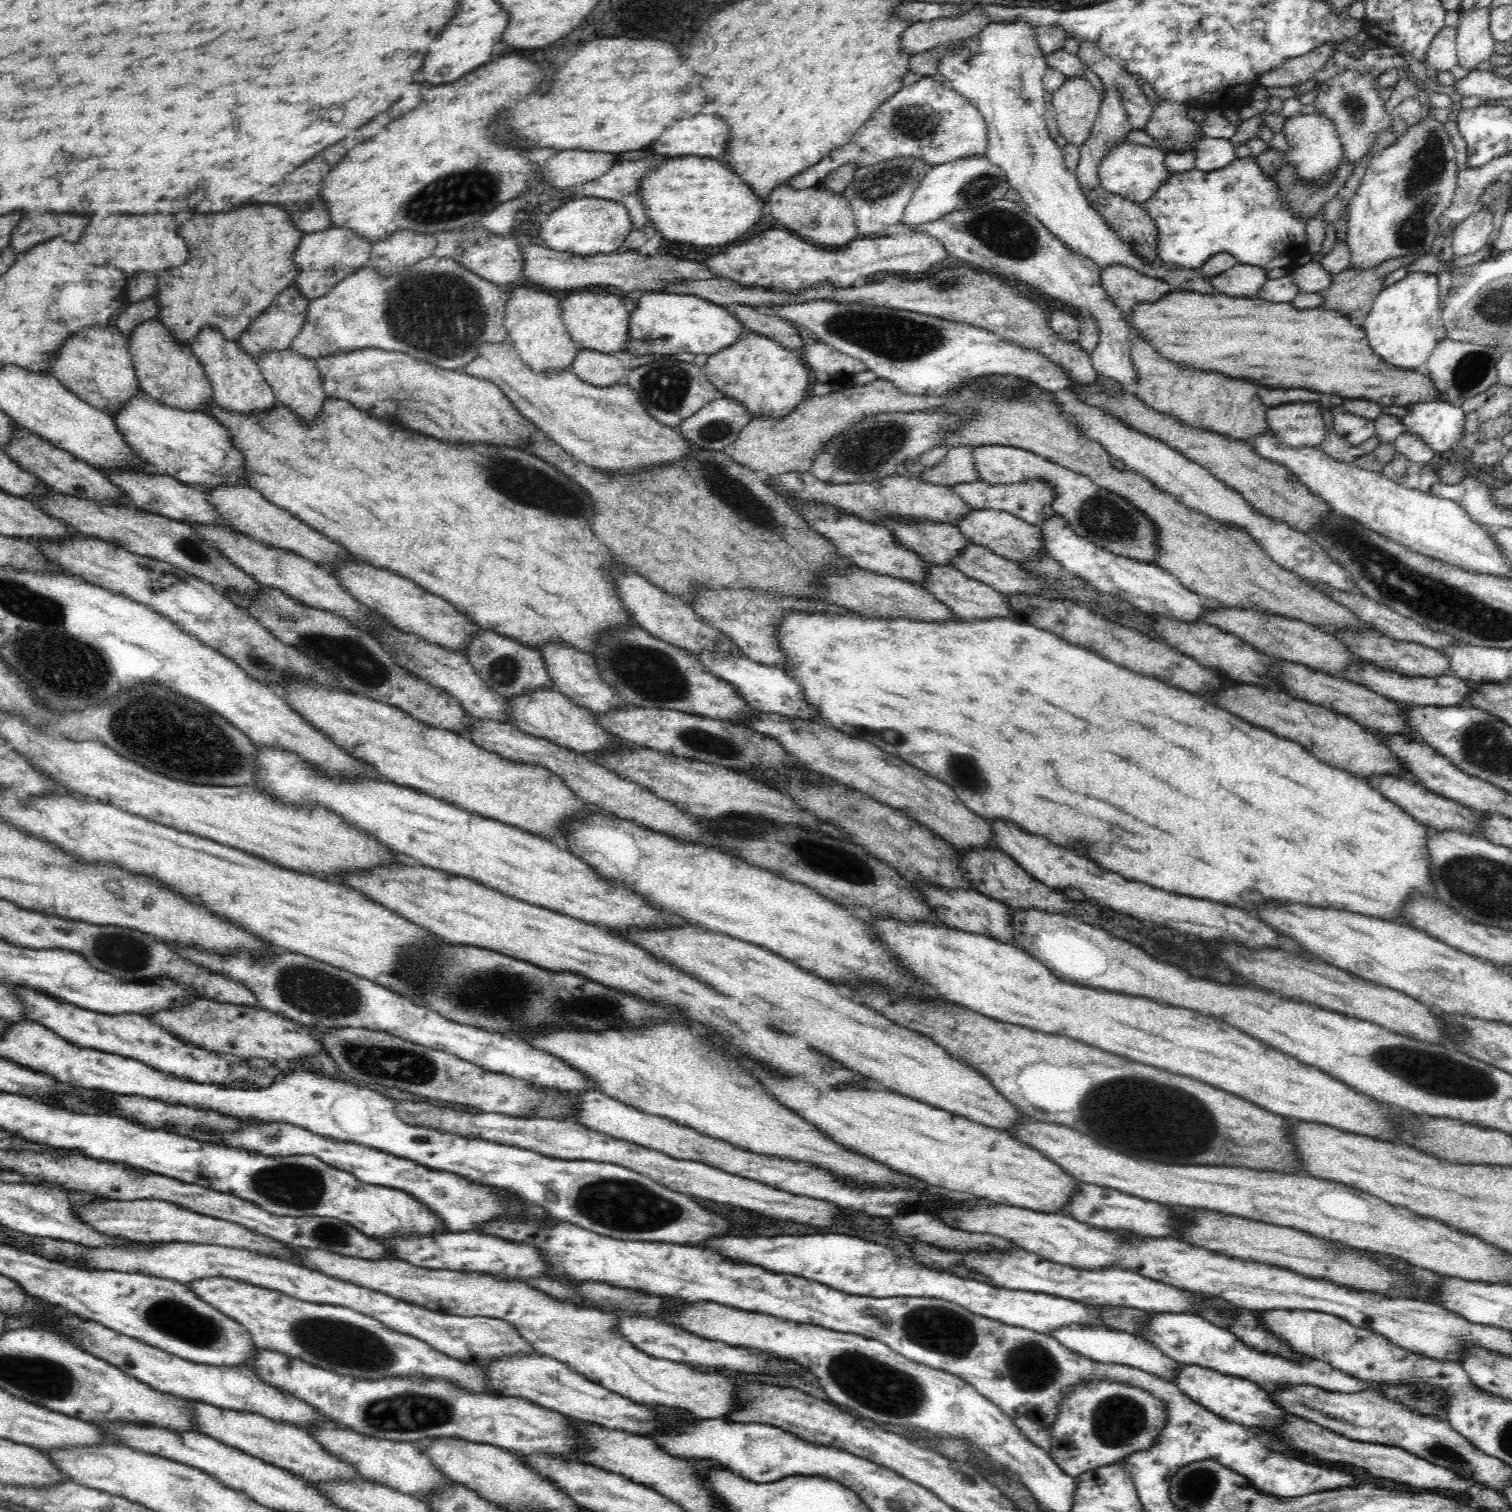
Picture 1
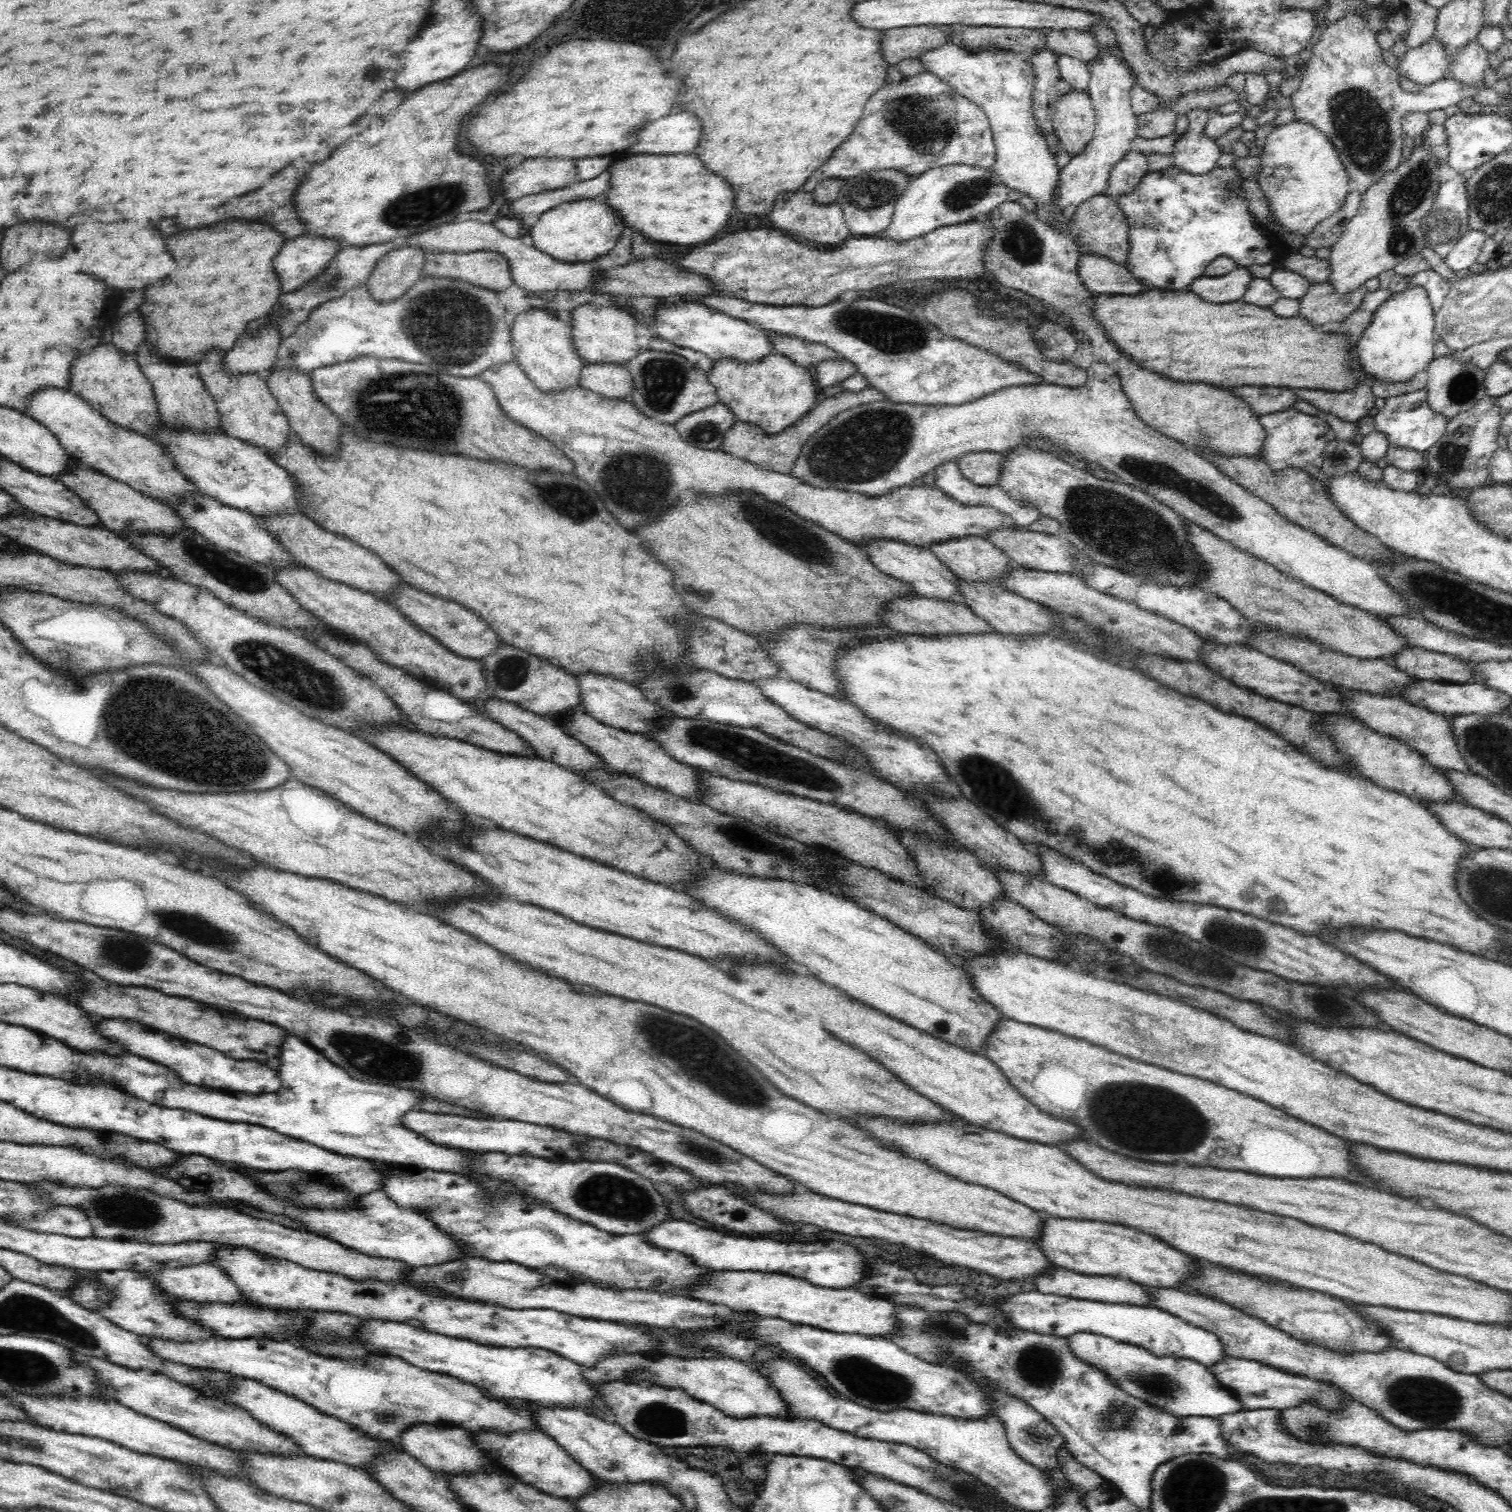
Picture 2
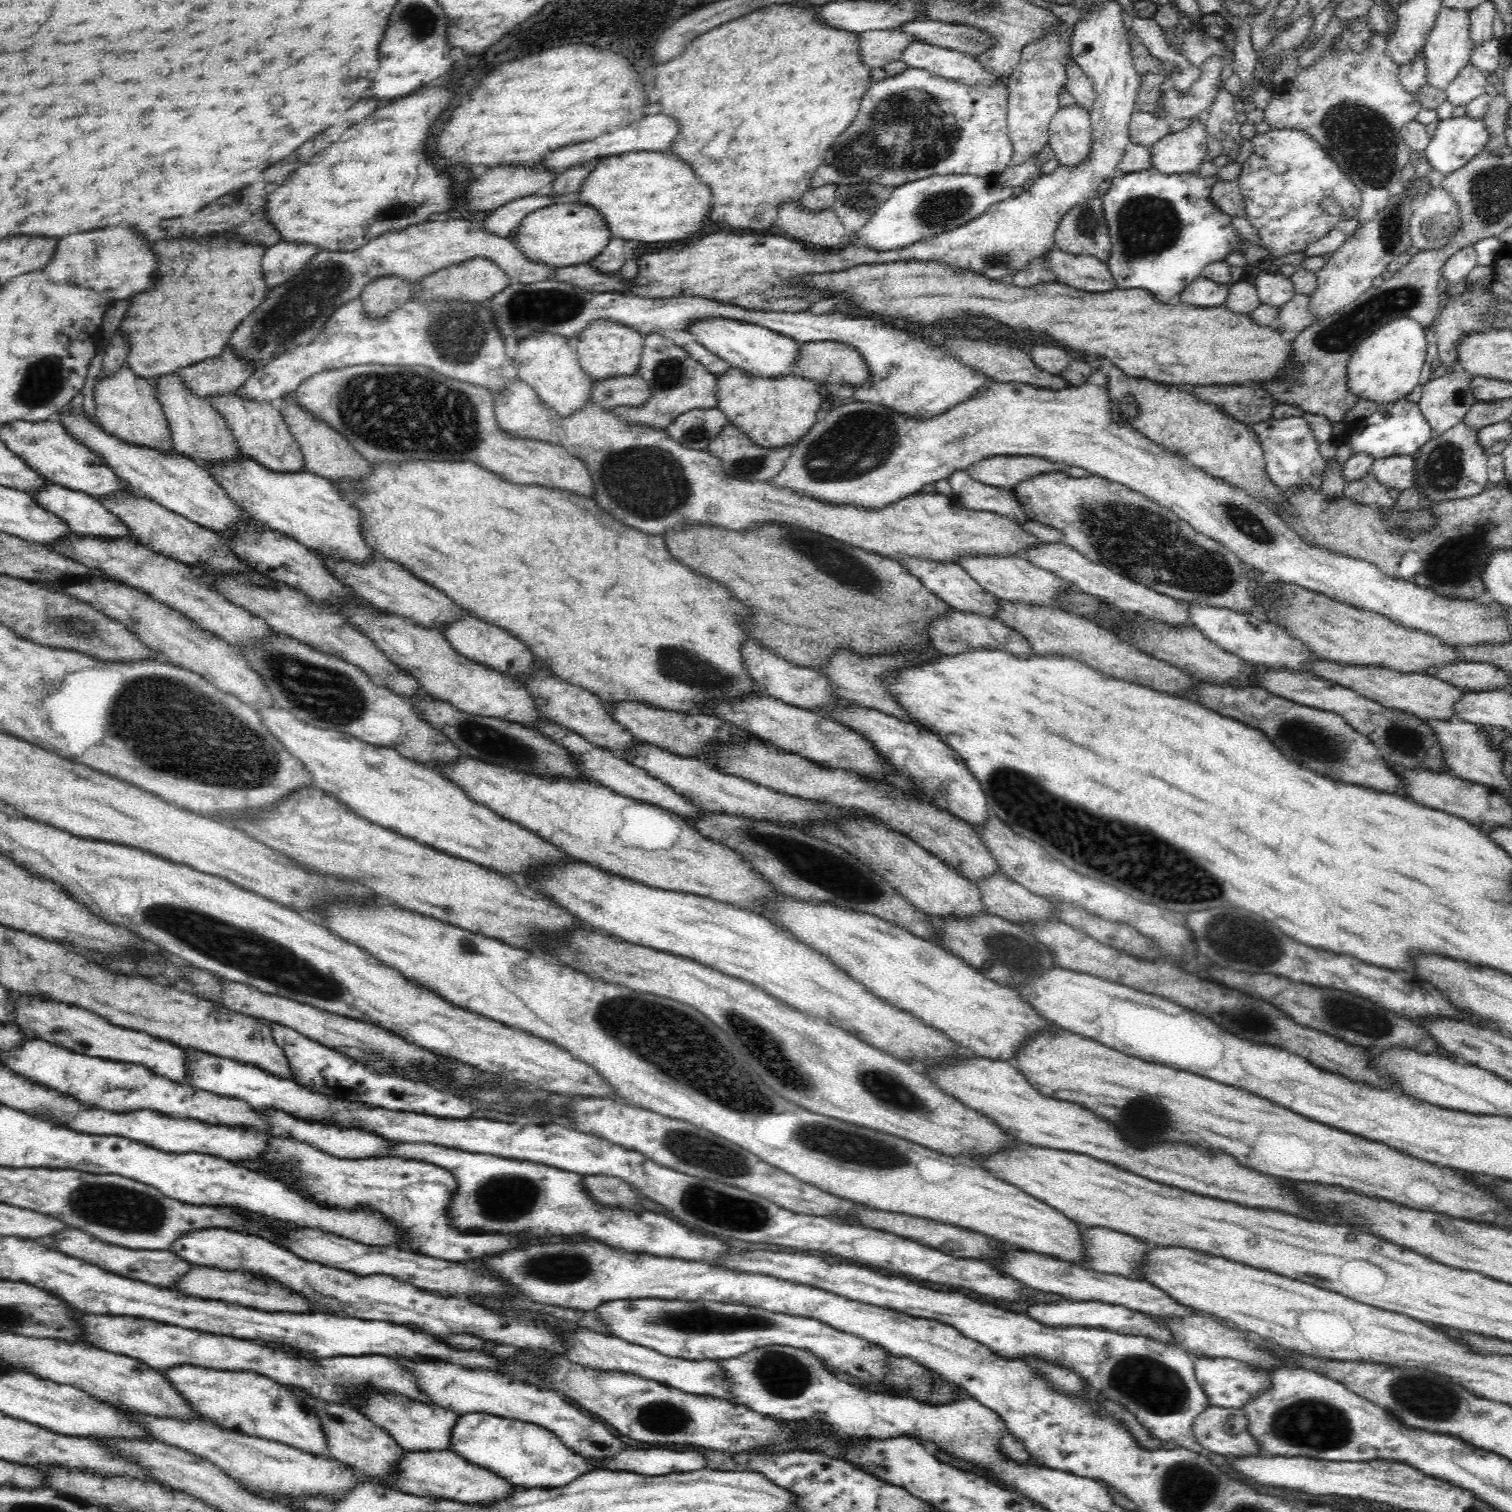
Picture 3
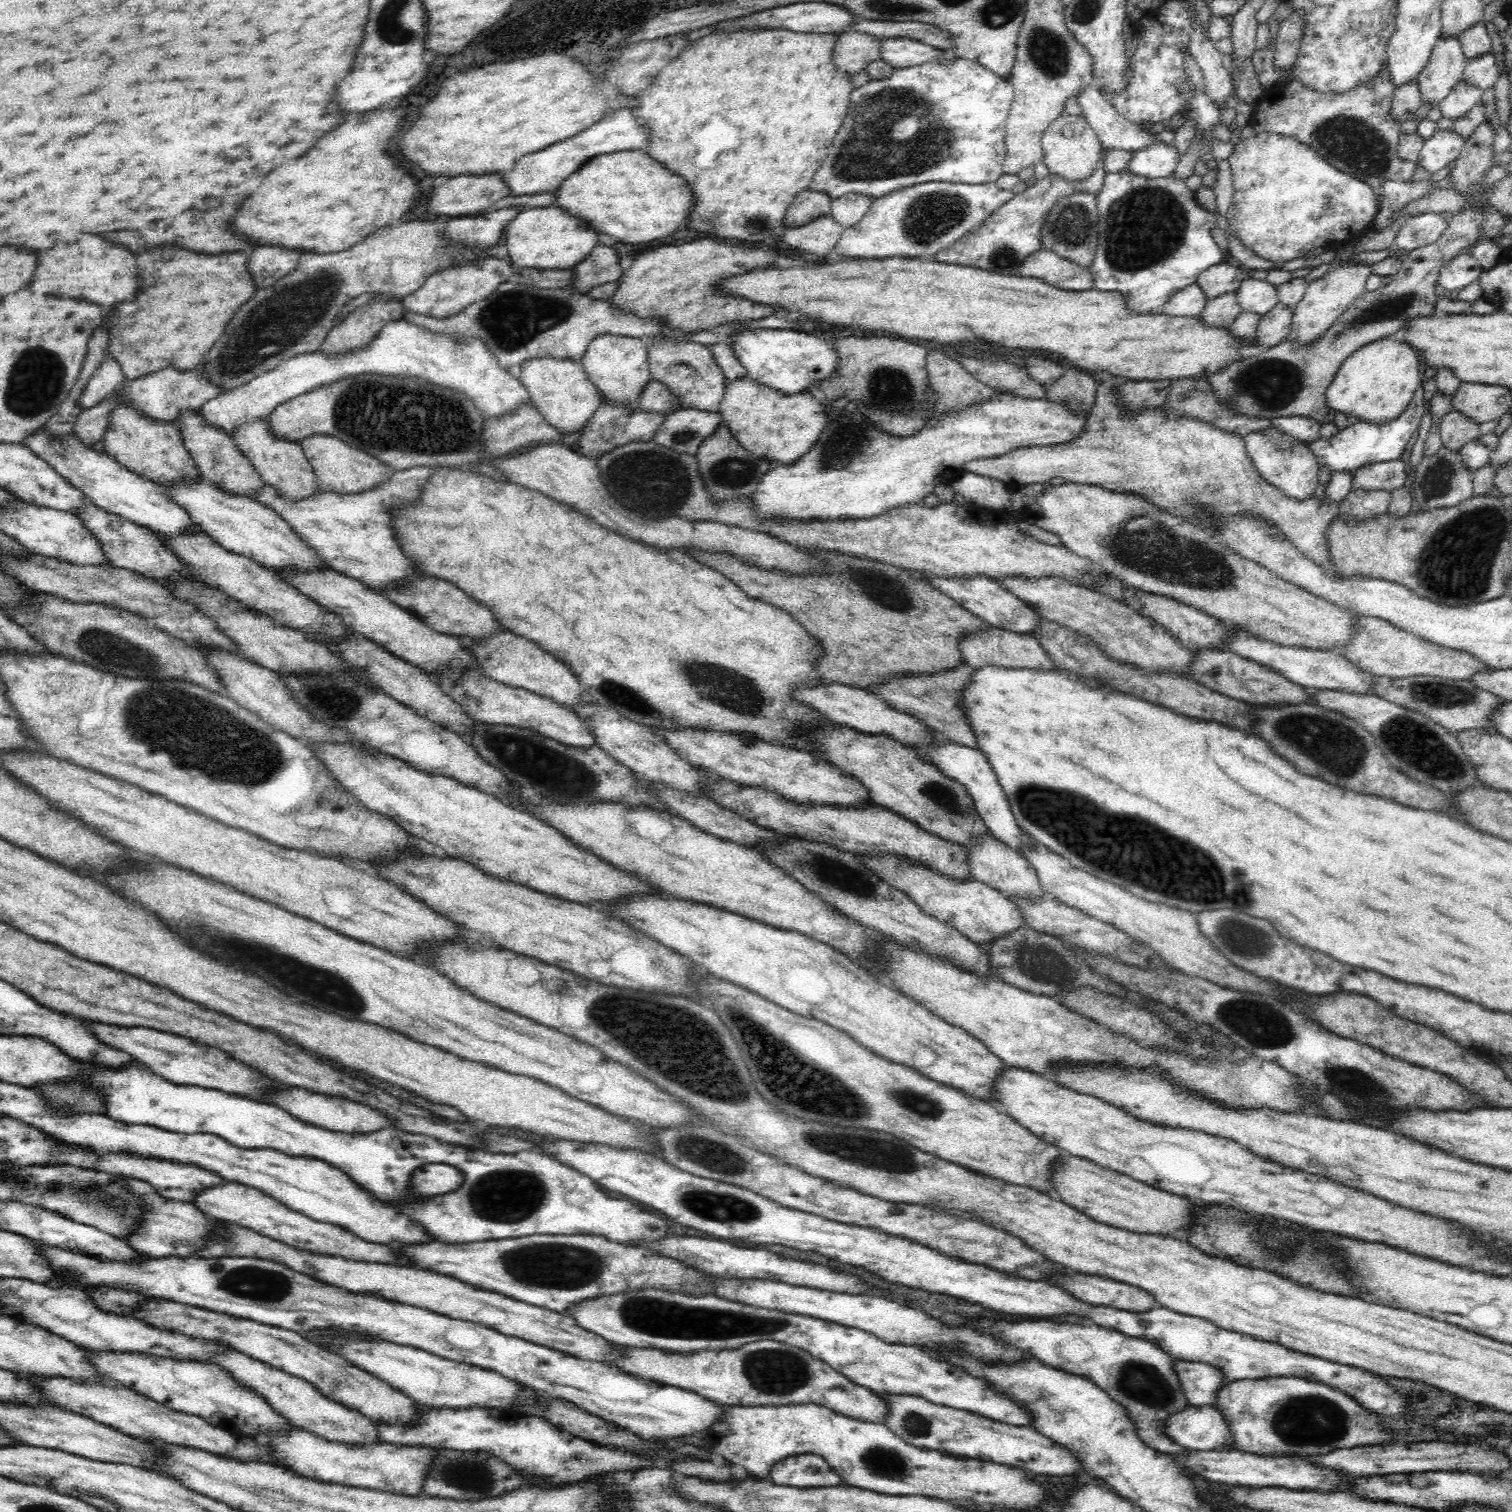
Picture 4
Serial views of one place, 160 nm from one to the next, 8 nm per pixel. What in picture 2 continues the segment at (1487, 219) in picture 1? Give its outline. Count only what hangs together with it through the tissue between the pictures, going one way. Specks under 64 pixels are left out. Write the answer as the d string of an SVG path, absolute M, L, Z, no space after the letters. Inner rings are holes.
M1469 229L1460 240L1454 244L1450 252L1443 258L1450 270L1458 272L1458 270L1467 269L1477 262L1477 258L1481 253L1487 234L1482 230Z

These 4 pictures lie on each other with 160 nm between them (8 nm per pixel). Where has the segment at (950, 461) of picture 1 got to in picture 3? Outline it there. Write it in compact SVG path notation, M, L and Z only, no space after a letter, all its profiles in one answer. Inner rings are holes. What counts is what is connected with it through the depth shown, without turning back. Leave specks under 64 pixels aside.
M988 456L972 462L965 471L976 481L999 489L1011 489L1020 480L1065 470L1066 465L1033 456Z

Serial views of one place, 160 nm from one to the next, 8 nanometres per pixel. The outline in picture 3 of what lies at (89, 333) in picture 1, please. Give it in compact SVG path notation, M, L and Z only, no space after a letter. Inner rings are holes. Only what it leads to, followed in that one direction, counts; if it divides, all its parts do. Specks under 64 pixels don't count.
M128 363L118 366L118 370L108 374L103 374L100 370L96 378L92 388L93 401L95 418L102 430L132 444L155 448L162 452L173 450L166 417L160 408L160 403L153 395L149 380L135 374Z

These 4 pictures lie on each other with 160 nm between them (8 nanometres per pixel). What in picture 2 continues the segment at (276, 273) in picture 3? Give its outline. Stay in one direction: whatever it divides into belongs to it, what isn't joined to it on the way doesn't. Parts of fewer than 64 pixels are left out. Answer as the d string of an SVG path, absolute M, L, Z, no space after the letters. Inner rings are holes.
M310 234L286 242L280 254L274 258L282 292L293 293L320 276L343 246L342 241Z

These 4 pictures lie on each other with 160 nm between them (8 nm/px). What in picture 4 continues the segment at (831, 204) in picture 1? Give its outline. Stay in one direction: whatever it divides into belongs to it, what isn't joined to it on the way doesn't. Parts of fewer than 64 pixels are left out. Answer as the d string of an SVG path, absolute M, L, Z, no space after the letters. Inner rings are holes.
M831 215L822 216L802 226L790 226L784 230L782 240L796 250L826 256L842 236L843 228Z

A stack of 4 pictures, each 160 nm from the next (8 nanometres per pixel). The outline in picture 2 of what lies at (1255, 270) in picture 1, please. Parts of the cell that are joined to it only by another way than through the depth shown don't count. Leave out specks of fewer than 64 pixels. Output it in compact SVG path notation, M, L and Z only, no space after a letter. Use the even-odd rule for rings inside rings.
M1237 266L1222 276L1198 277L1189 284L1189 288L1206 302L1214 304L1236 302L1237 299L1243 298L1247 286L1254 279L1253 275L1247 267Z

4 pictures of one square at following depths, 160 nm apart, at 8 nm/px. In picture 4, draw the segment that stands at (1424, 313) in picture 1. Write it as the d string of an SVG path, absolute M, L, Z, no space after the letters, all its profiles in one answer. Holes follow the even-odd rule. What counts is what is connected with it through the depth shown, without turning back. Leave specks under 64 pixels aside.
M1400 335L1370 342L1350 354L1336 371L1325 394L1327 403L1337 413L1355 414L1364 422L1390 422L1410 404L1421 382L1420 364L1420 352L1408 345Z

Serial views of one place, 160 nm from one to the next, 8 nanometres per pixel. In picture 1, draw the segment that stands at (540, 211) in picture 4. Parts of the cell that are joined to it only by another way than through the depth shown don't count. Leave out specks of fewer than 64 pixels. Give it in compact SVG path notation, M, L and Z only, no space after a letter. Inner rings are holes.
M583 197L566 200L557 209L552 209L552 213L541 221L539 237L552 250L586 257L598 253L610 254L620 249L632 229L628 209L622 203Z

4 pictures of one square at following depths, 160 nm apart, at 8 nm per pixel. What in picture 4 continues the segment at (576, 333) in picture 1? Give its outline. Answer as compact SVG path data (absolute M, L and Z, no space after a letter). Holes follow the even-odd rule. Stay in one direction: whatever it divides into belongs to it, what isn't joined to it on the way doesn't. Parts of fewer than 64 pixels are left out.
M602 334L590 340L586 346L584 356L579 360L583 366L584 372L588 375L597 387L603 397L603 401L610 402L615 406L622 406L635 408L634 402L638 400L644 384L650 379L648 365L647 365L647 350L646 340L632 337L622 337L614 334Z

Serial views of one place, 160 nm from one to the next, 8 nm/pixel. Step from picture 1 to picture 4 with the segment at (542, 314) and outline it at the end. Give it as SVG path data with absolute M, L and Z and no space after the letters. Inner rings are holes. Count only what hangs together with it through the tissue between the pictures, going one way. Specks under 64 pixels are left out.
M561 356L528 358L520 362L520 382L526 387L529 400L550 426L564 434L580 430L602 404L598 387L589 380L580 362Z

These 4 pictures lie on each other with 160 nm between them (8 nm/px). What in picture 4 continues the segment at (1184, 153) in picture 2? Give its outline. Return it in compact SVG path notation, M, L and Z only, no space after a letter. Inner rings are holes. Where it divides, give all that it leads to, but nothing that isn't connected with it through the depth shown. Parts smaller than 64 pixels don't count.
M1156 141L1133 153L1127 170L1146 178L1164 178L1172 176L1182 154L1174 145Z

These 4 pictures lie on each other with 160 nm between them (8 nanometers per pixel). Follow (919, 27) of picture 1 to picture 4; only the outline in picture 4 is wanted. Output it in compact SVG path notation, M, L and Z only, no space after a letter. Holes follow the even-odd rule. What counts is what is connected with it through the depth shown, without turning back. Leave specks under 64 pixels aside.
M848 30L840 34L833 52L836 68L850 76L866 70L870 63L881 60L882 41L882 38L866 34L865 32Z

